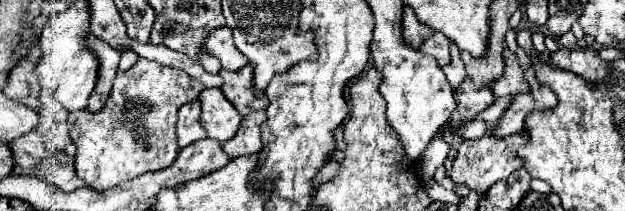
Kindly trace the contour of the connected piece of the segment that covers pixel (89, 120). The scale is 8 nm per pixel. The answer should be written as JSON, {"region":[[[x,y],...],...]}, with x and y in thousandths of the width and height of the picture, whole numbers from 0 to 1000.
{"region":[[[222,280],[206,336],[187,336],[174,479],[168,488],[168,517],[162,517],[162,536],[142,536],[139,517],[110,536],[107,592],[110,592],[114,659],[123,687],[123,735],[120,735],[123,839],[139,858],[152,905],[168,905],[197,858],[216,848],[229,820],[270,791],[286,725],[283,649],[280,649],[283,526],[296,488],[312,479],[325,422],[328,403],[322,403],[318,384],[309,384],[299,346],[290,346],[290,327],[258,318],[248,289]]]}

